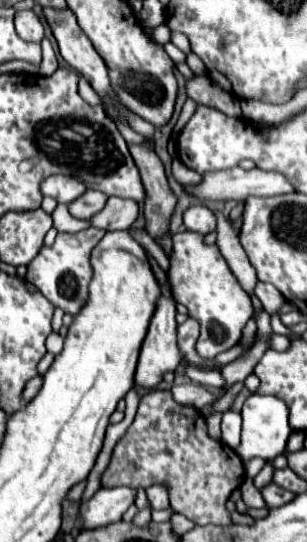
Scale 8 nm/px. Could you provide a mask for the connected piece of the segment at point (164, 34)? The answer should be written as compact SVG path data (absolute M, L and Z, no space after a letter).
M160 24L156 28L150 28L150 36L158 42L158 44L166 44L170 40L170 30L166 24Z

